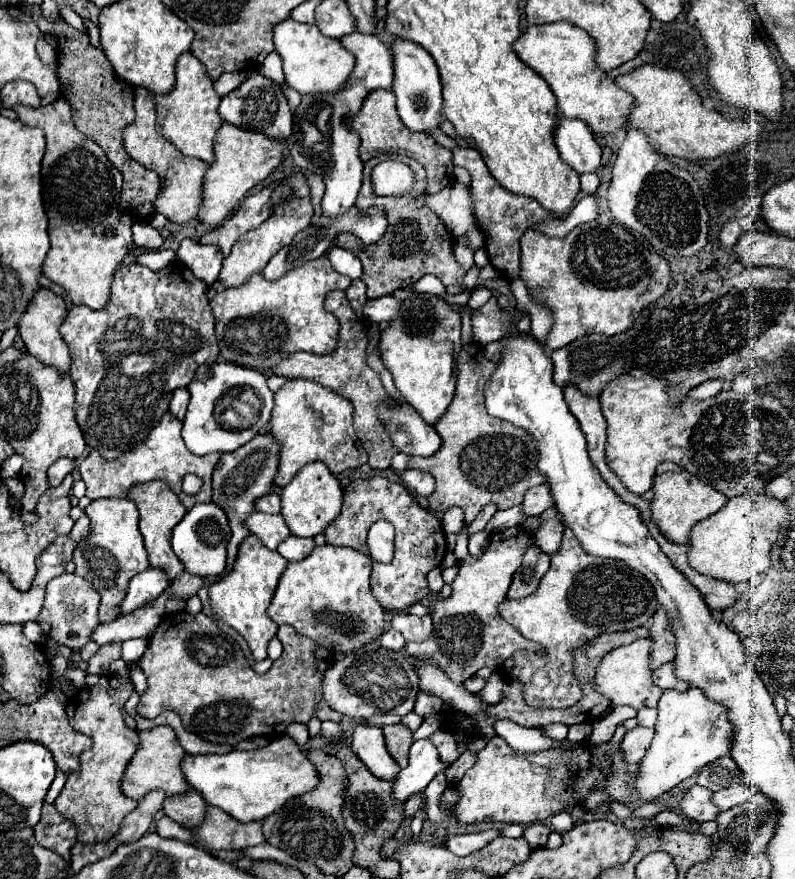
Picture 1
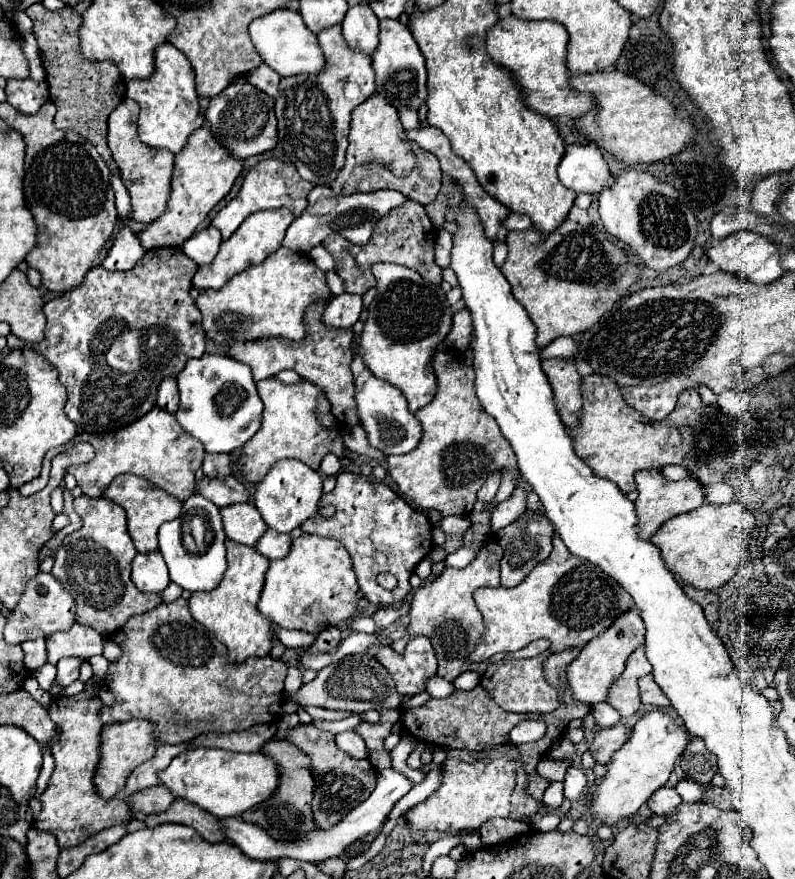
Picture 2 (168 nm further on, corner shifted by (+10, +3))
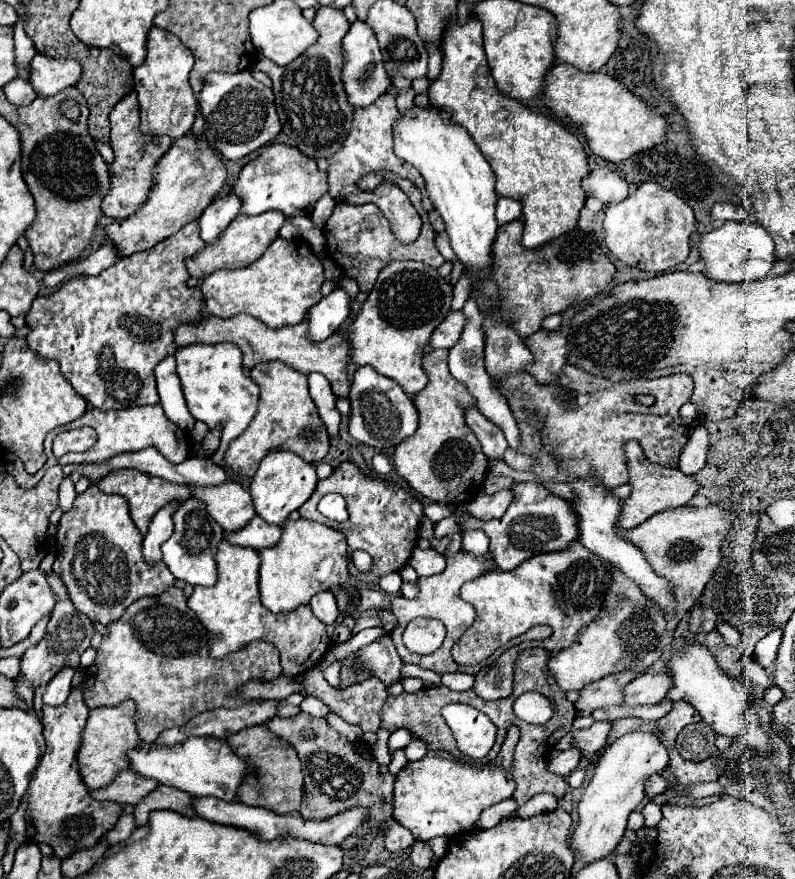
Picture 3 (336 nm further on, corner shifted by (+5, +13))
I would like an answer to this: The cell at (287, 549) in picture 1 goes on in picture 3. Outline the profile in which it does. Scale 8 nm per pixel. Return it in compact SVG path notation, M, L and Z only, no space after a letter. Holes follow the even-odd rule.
M258 515L250 519L240 531L226 531L222 535L224 541L238 545L238 547L250 547L250 549L264 549L274 547L280 539L280 527L264 523Z

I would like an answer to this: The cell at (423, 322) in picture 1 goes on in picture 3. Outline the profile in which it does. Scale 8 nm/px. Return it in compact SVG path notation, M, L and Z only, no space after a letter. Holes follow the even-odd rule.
M416 261L390 263L382 269L374 289L348 327L352 363L370 365L380 375L394 379L408 395L416 395L428 383L422 369L426 339L448 315L450 301L452 289L434 267Z

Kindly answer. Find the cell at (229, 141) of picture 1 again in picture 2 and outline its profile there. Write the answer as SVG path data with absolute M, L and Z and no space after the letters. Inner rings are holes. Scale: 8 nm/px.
M207 125L197 129L189 137L185 149L175 155L175 171L173 171L173 185L167 213L163 213L139 235L141 245L147 251L157 247L179 247L185 239L189 239L197 231L197 227L205 221L209 211L231 191L241 171L243 161L235 159L233 153L213 137Z

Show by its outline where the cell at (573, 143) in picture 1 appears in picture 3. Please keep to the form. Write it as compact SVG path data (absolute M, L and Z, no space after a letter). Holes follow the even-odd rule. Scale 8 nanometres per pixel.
M606 167L592 169L592 173L582 181L582 189L586 191L586 195L596 197L604 205L620 203L628 197L628 183Z

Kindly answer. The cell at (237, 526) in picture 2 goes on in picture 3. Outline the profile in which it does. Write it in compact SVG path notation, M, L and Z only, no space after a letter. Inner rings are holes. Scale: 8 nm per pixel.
M226 481L216 487L188 485L192 497L206 505L208 515L224 529L238 531L254 517L254 505L250 493L236 481Z

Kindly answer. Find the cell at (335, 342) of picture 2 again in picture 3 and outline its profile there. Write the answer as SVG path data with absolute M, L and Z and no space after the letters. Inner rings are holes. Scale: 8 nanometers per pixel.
M240 313L230 319L220 319L214 315L204 315L200 323L180 323L174 331L174 343L178 347L186 343L234 343L242 351L242 367L252 369L256 363L262 361L282 361L288 367L296 369L302 375L308 373L320 373L330 381L330 387L336 397L346 397L350 389L348 381L348 363L350 363L350 347L348 341L340 335L334 333L330 339L322 343L306 343L306 321L300 325L290 325L282 329L270 329L262 321Z

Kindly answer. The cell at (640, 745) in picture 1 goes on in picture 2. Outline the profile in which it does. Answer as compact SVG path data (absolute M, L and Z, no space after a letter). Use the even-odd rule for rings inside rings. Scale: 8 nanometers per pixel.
M613 725L613 727L601 729L595 733L595 739L589 751L593 753L597 763L609 763L613 753L621 749L621 745L629 739L629 735L631 735L631 729L627 729L625 725Z

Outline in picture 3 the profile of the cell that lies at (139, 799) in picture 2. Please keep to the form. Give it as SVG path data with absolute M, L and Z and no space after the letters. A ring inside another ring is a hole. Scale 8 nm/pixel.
M122 769L122 771L118 771L118 775L114 777L114 781L108 787L90 791L90 795L92 795L92 799L98 799L98 801L136 805L138 799L148 795L148 791L152 791L156 785L158 783L154 783L154 779L142 779L140 775L134 775L130 769Z

